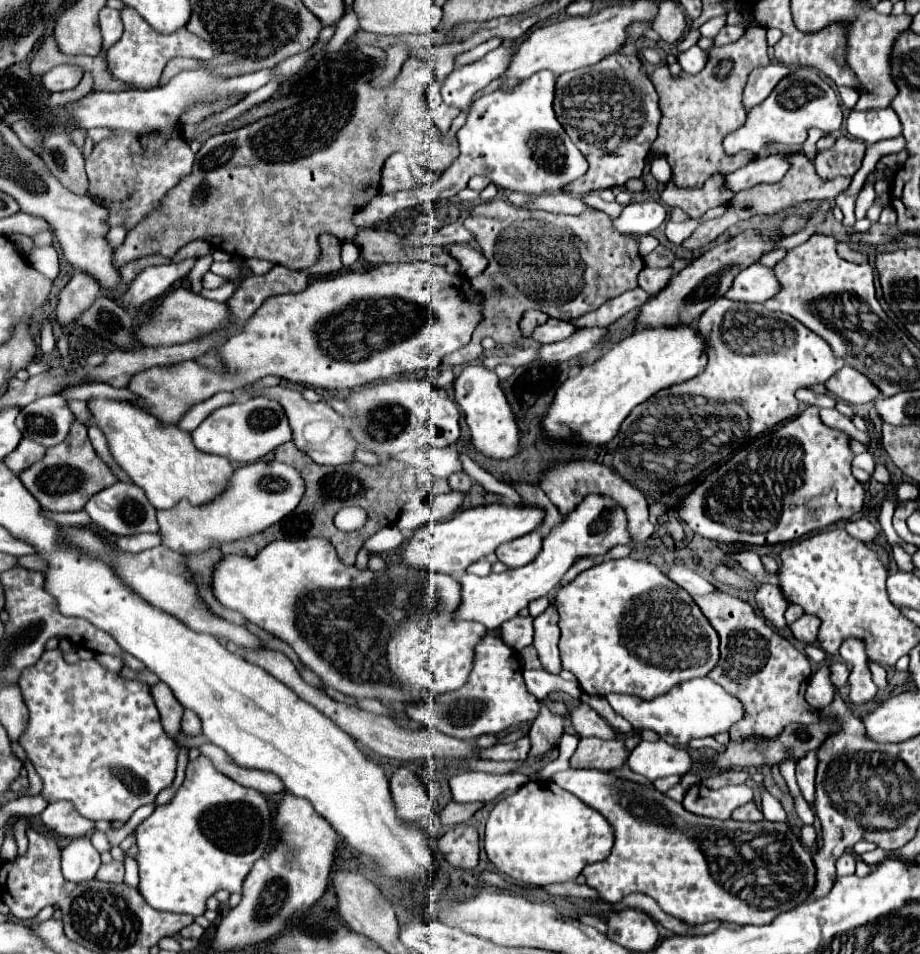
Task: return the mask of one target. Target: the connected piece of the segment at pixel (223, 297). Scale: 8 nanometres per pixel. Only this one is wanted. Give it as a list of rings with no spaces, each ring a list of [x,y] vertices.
[[[228,281],[226,285],[222,285],[220,289],[212,289],[212,291],[208,291],[208,289],[202,289],[200,291],[200,295],[202,297],[206,297],[206,299],[214,299],[214,301],[220,301],[220,303],[226,303],[232,295],[234,295],[234,283],[232,281]]]

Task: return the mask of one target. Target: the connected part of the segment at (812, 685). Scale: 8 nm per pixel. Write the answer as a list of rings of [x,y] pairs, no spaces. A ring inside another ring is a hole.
[[[824,665],[814,675],[811,675],[805,699],[814,709],[822,709],[832,702],[832,695],[834,691],[832,691],[832,683],[828,677],[828,666]]]

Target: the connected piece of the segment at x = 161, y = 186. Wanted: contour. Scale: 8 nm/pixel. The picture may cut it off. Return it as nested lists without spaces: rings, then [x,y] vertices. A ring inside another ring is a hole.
[[[172,125],[162,131],[120,131],[114,129],[112,137],[100,141],[94,145],[90,157],[86,157],[86,173],[88,173],[88,197],[98,201],[104,209],[108,209],[108,227],[122,225],[124,229],[136,227],[140,221],[144,221],[152,211],[162,207],[164,195],[174,189],[182,177],[192,173],[194,165],[194,153],[190,151],[190,145],[182,137],[178,125]]]

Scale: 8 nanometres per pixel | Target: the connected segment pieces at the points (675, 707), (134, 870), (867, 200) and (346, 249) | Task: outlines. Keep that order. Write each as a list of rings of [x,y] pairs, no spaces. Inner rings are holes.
[[[710,677],[684,681],[684,685],[678,685],[676,689],[652,701],[640,701],[636,697],[618,695],[618,693],[608,693],[606,699],[618,715],[630,721],[634,731],[650,729],[658,733],[662,741],[668,741],[672,745],[686,745],[692,739],[726,733],[730,731],[732,725],[736,725],[744,717],[744,703],[730,693],[724,693],[724,689],[720,689],[720,685]]]
[[[124,857],[124,863],[126,863],[126,883],[132,885],[132,887],[138,887],[138,865],[132,857]]]
[[[874,172],[870,173],[870,177],[867,177],[863,190],[860,192],[855,207],[856,220],[860,220],[866,217],[868,209],[872,206],[876,197],[874,190]]]
[[[344,243],[342,245],[342,263],[344,263],[344,267],[350,267],[352,263],[356,263],[358,257],[360,257],[360,251],[354,243]]]

